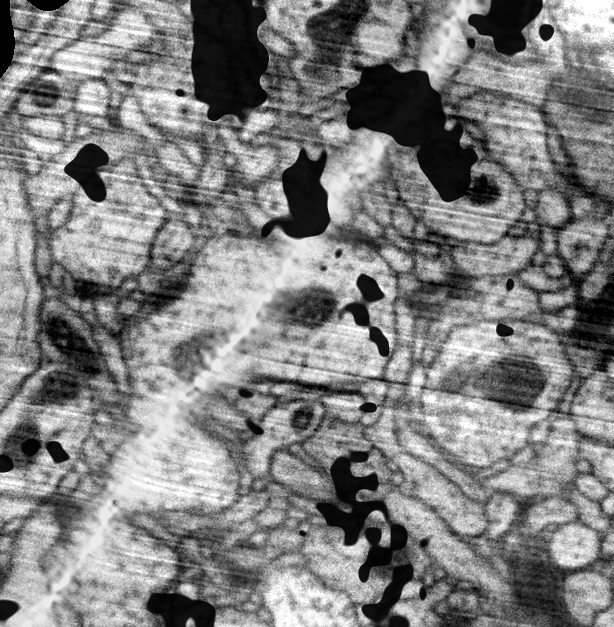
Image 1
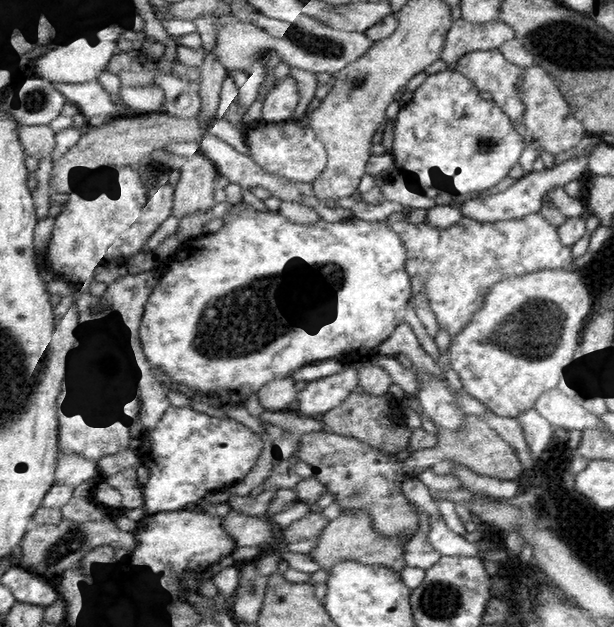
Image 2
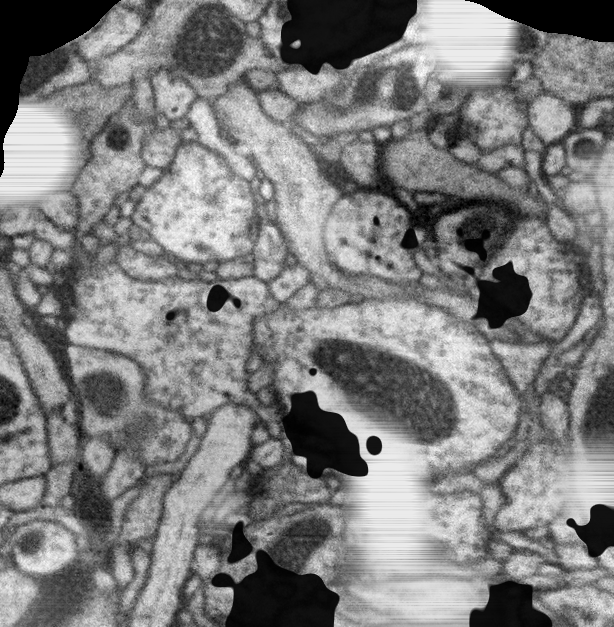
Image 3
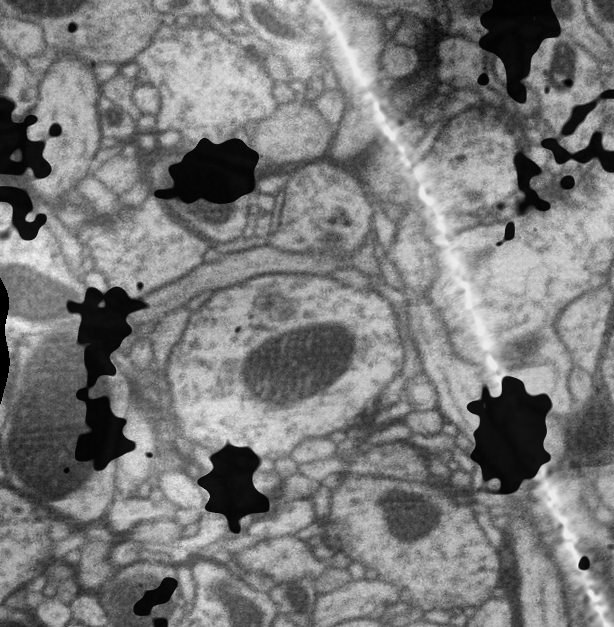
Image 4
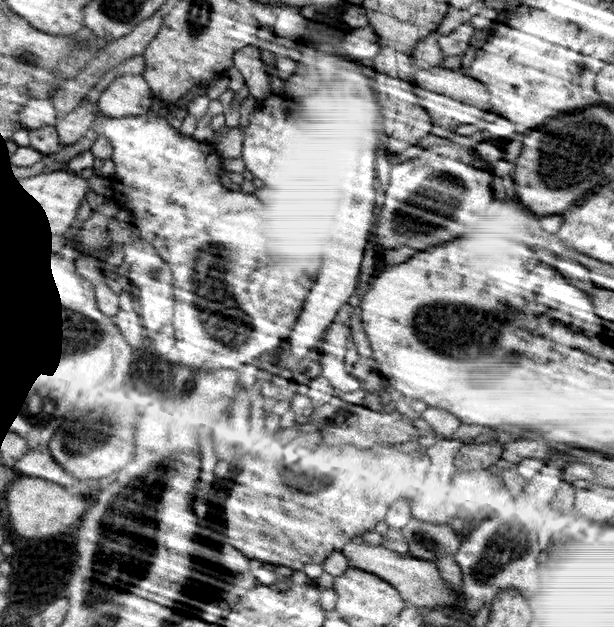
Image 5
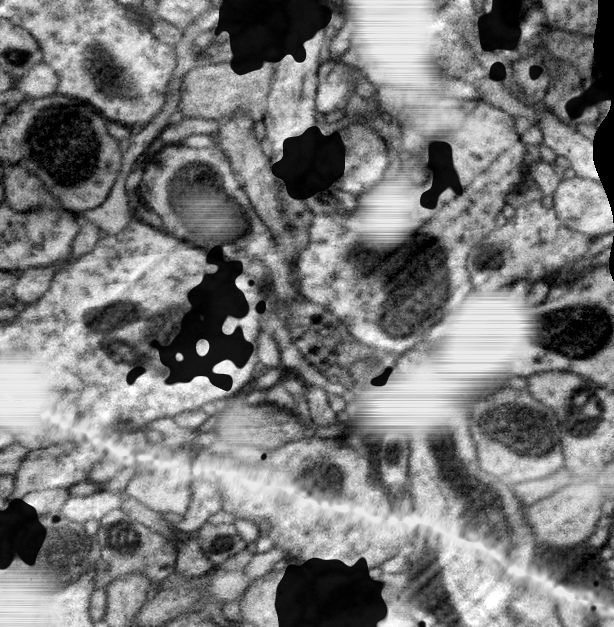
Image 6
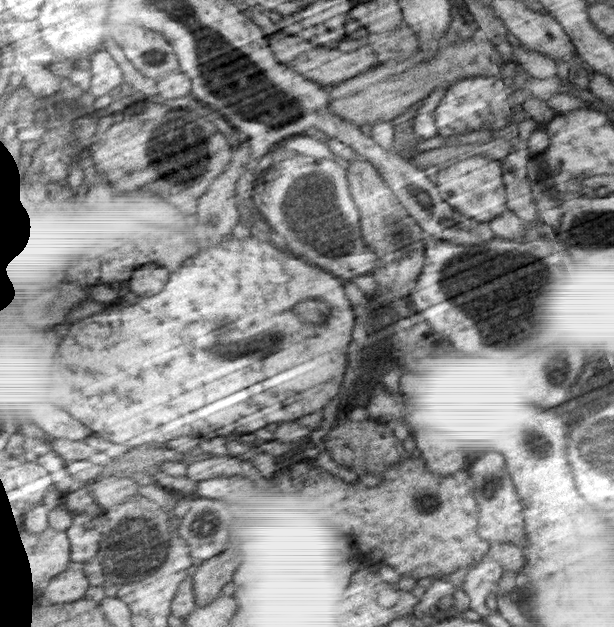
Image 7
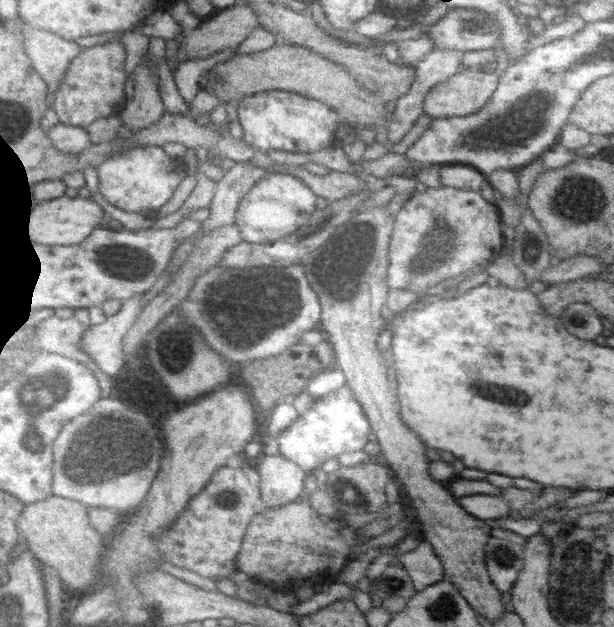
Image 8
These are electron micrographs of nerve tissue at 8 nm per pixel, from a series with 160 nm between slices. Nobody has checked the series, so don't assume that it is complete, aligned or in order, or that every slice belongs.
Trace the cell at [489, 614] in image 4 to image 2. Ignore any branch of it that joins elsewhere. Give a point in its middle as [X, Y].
[449, 607]

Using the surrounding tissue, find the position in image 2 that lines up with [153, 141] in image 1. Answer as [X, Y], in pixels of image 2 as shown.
[141, 135]

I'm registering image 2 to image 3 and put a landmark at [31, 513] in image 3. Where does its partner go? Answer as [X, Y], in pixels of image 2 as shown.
[612, 445]

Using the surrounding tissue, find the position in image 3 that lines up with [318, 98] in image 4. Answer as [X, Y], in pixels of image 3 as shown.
[373, 131]

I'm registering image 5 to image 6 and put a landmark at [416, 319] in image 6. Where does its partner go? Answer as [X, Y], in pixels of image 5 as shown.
[223, 322]

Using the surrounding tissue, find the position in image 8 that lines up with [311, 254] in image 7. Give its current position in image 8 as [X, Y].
[430, 285]

